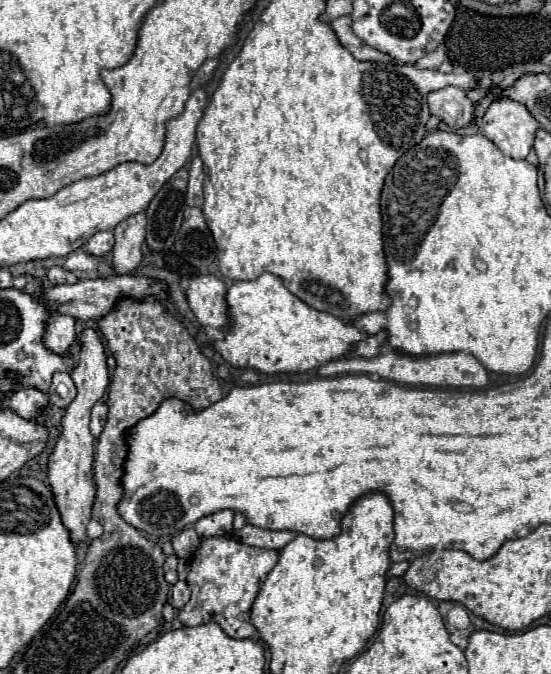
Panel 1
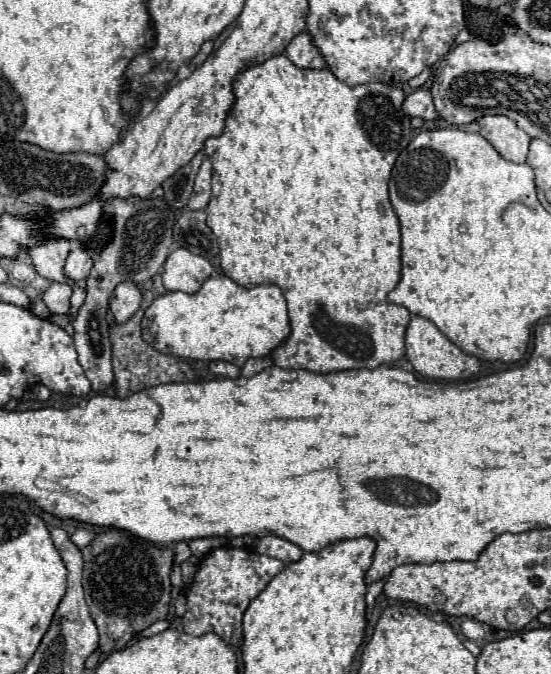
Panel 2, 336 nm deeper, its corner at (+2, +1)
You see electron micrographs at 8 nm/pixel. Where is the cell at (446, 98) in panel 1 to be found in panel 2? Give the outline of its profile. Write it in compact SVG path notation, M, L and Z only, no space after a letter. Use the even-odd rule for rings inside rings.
M421 86L417 90L413 90L405 102L403 102L403 110L409 116L421 116L423 120L437 120L439 112L433 106L433 96L431 90L427 86Z

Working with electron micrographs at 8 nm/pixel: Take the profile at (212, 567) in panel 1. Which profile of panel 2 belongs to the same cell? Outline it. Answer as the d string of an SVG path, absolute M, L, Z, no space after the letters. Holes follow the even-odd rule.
M215 548L199 564L187 592L187 612L183 616L183 630L193 636L215 632L229 646L243 640L241 618L249 602L259 596L265 586L285 568L285 564L271 556L261 556L245 548Z

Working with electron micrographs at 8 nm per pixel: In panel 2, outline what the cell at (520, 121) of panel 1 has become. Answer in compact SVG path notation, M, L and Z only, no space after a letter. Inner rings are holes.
M483 116L477 120L481 136L509 162L525 162L531 138L507 116Z

